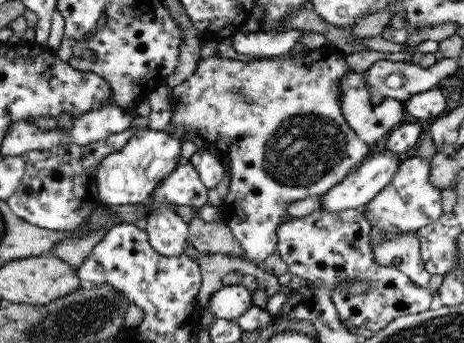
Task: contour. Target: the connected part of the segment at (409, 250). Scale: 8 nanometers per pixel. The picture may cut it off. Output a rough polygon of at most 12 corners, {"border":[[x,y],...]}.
{"border":[[371,227],[376,262],[429,287],[416,232],[388,240]]}

